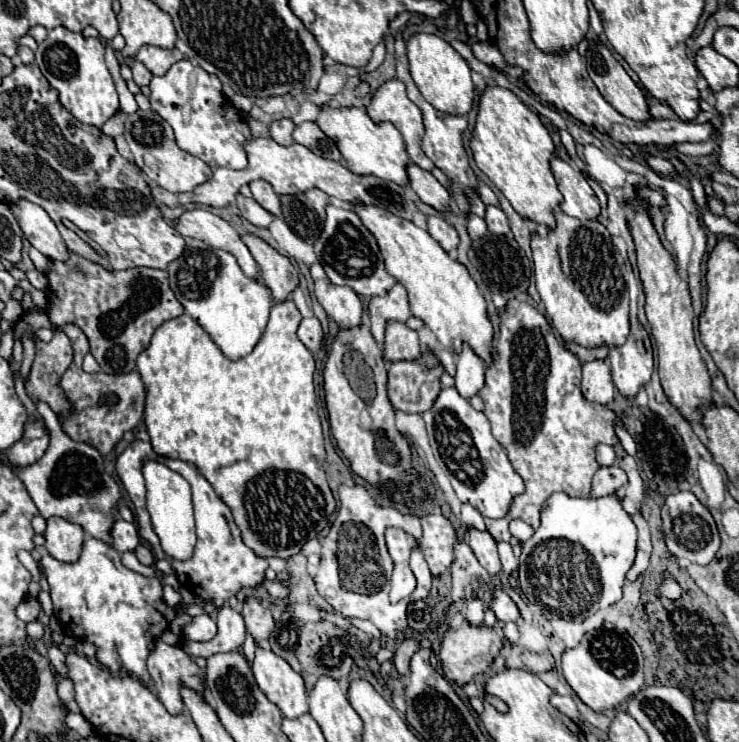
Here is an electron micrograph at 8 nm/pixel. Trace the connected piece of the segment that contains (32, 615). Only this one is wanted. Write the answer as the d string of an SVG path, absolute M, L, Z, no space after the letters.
M31 598L31 600L25 600L17 606L17 616L25 622L35 622L37 616L39 616L39 610L41 610L41 604L37 598Z

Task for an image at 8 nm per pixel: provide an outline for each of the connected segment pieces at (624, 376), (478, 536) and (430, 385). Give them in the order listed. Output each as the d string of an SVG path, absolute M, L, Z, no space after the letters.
M635 308L631 312L631 334L623 346L611 348L609 362L617 390L627 398L635 398L639 388L643 388L651 378L653 372L651 342L649 334L637 320Z
M473 530L473 534L469 534L469 546L471 546L473 554L477 556L479 564L489 574L501 572L501 562L499 562L499 556L497 556L497 542L493 540L493 536L489 532Z
M427 354L417 362L393 362L387 382L391 406L411 414L429 410L441 390L441 374L443 366L433 354Z

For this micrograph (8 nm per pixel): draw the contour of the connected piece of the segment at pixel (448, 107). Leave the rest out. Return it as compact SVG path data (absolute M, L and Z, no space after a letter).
M415 34L407 42L407 58L409 58L411 76L419 92L433 108L437 108L439 112L451 114L451 116L467 116L471 112L473 98L475 98L471 68L461 58L461 54L453 50L449 42L433 34Z

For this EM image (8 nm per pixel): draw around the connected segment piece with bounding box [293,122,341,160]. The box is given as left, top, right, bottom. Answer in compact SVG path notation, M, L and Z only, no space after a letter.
M301 122L293 130L293 140L307 146L313 154L329 158L329 160L341 160L341 154L331 138L323 134L323 130L315 122Z

